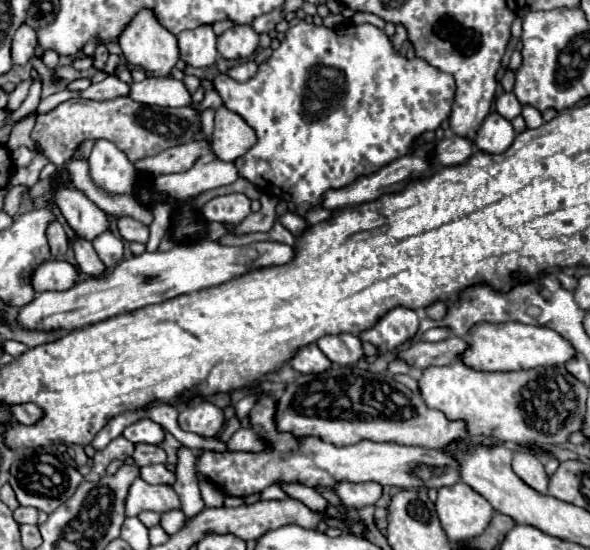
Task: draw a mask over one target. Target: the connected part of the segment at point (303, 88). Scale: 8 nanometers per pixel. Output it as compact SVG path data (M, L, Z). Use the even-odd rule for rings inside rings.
M305 20L285 32L281 46L273 50L267 62L259 64L253 78L237 82L227 74L217 74L213 86L225 106L241 114L259 138L259 142L235 162L239 176L255 184L261 192L285 200L289 212L297 216L321 208L325 192L345 188L357 178L375 174L379 168L409 154L419 134L437 130L441 122L449 118L455 96L455 80L451 74L429 66L421 58L401 58L393 50L387 34L377 26L353 26L351 34L307 24Z

